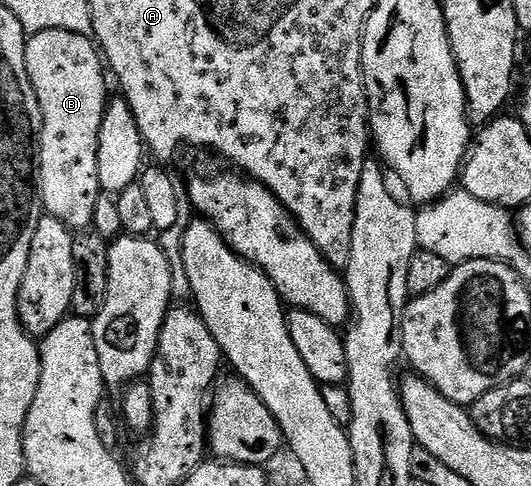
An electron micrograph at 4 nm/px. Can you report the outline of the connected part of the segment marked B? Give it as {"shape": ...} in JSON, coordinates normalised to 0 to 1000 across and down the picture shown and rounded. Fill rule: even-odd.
{"shape":[[[94,60],[53,74],[47,130],[81,247],[79,267],[70,282],[70,379],[87,444],[115,451],[115,459],[122,459],[136,475],[169,473],[177,428],[190,403],[183,368],[183,302],[190,278],[190,245],[205,206],[198,128],[171,76]]]}

